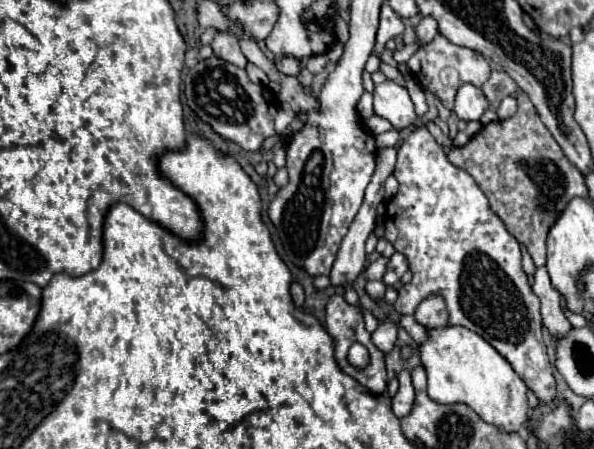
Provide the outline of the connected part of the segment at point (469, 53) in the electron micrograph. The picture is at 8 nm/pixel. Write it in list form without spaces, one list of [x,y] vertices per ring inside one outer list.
[[[438,34],[428,46],[418,48],[418,52],[406,62],[406,66],[418,78],[416,82],[424,90],[428,90],[434,96],[438,96],[448,110],[452,110],[452,104],[454,104],[454,98],[456,98],[456,90],[460,88],[460,84],[470,82],[474,86],[482,86],[488,80],[488,76],[490,76],[490,64],[480,52],[456,46],[456,44],[448,42],[442,34]]]

